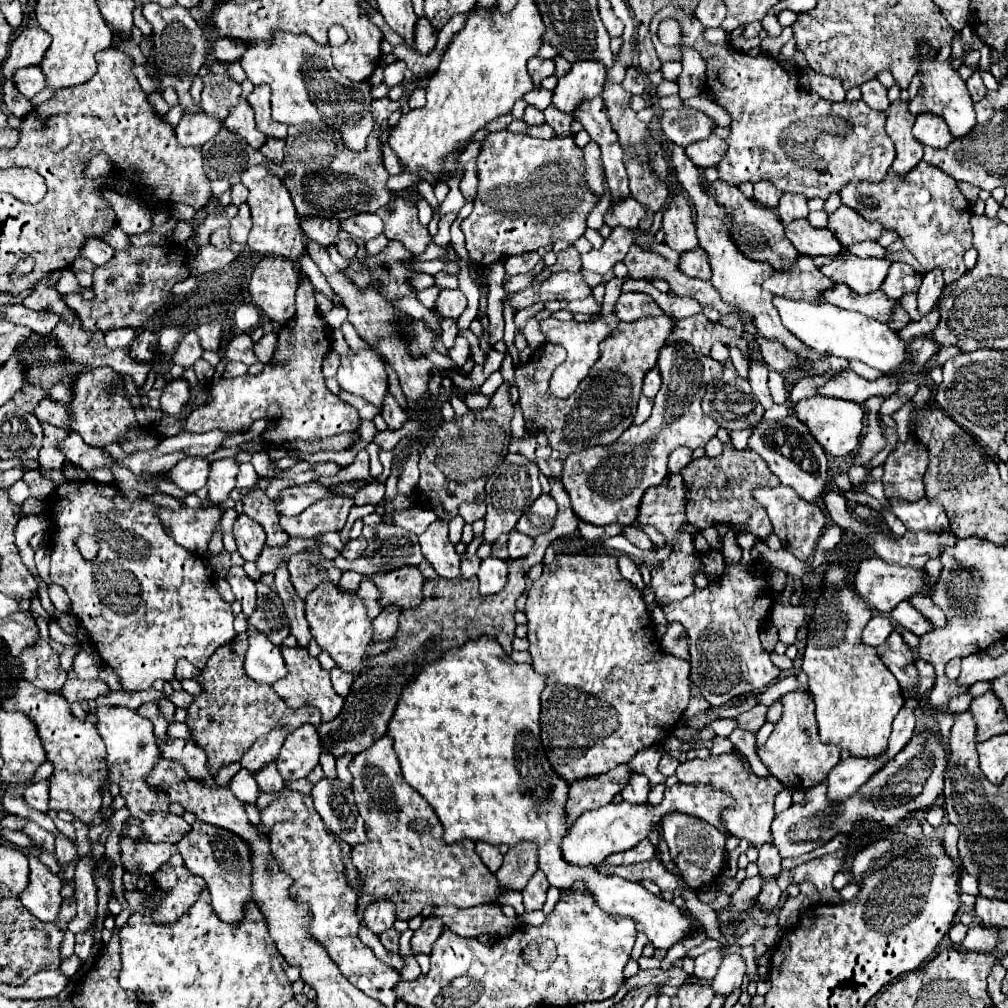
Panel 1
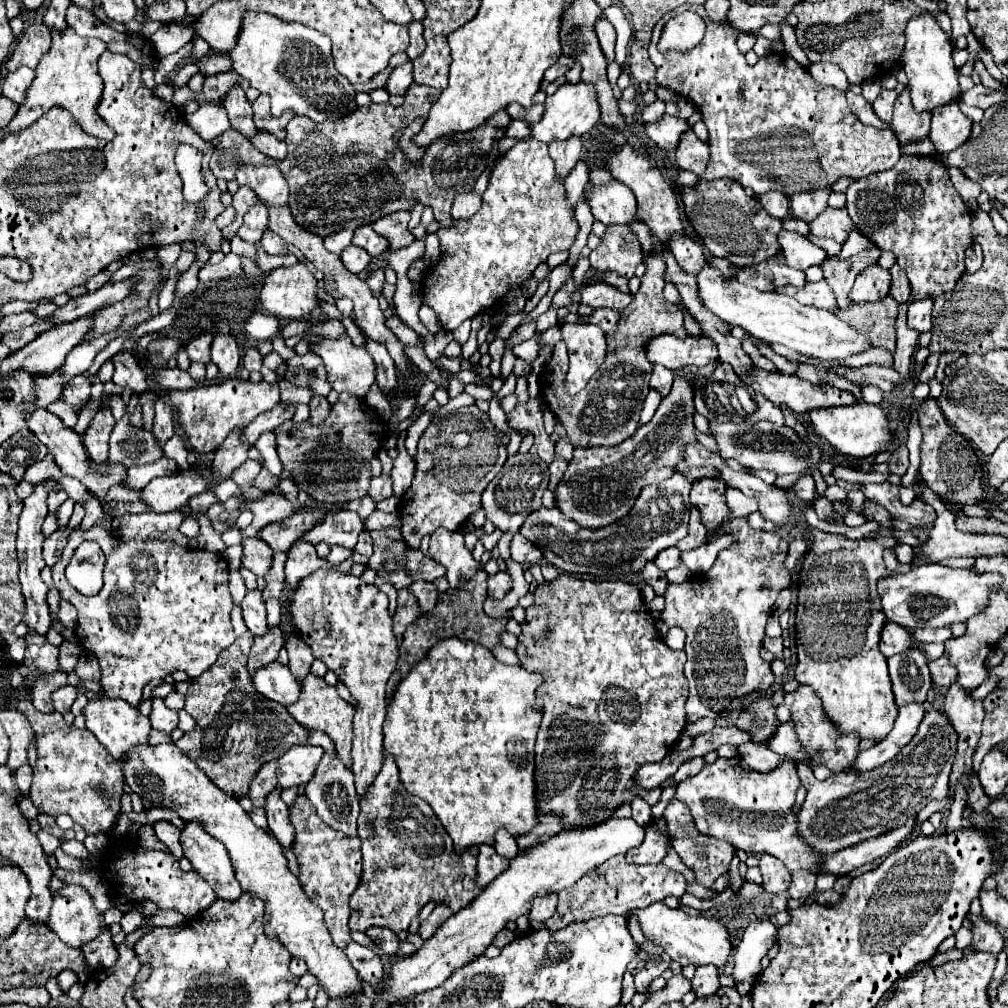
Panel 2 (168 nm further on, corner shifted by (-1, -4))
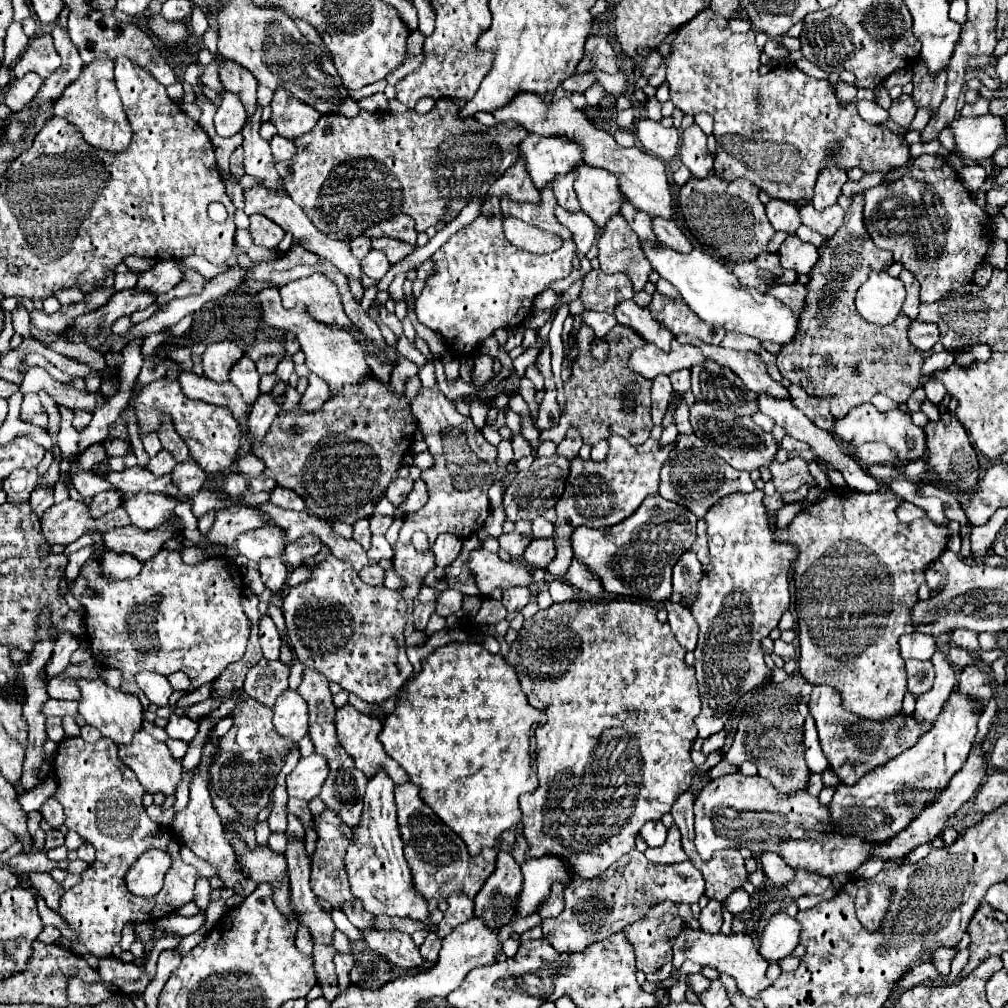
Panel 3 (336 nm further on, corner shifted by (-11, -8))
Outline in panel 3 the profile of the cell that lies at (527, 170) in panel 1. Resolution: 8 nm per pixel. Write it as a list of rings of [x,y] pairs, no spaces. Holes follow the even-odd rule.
[[[553,188],[541,190],[539,204],[519,204],[509,198],[501,198],[501,216],[479,216],[473,224],[459,230],[449,238],[433,256],[433,272],[425,280],[421,296],[415,300],[415,312],[423,326],[437,332],[445,344],[461,354],[471,356],[479,352],[479,346],[493,336],[499,328],[519,326],[533,308],[533,300],[557,278],[571,274],[571,260],[577,250],[571,240],[571,232],[561,226],[553,214],[557,202]],[[515,216],[539,230],[557,234],[563,246],[551,254],[531,254],[513,246],[503,234],[503,218]]]

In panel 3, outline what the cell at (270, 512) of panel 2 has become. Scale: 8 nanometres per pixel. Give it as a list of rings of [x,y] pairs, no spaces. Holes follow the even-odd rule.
[[[225,508],[215,512],[215,520],[211,524],[211,530],[205,534],[207,540],[213,544],[223,544],[223,546],[233,546],[235,538],[247,530],[261,528],[267,522],[263,520],[261,512],[255,508]]]

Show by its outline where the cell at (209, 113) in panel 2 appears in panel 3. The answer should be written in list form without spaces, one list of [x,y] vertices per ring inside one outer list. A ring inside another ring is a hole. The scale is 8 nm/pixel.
[[[225,92],[221,106],[217,108],[215,114],[215,130],[219,136],[233,136],[237,132],[241,132],[241,128],[247,122],[247,112],[243,108],[243,104],[239,102],[239,96]]]

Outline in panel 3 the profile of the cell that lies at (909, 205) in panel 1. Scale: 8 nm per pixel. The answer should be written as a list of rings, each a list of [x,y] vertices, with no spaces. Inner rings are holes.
[[[947,164],[941,168],[911,166],[905,176],[891,184],[881,184],[865,192],[865,228],[881,250],[889,250],[895,262],[901,262],[919,280],[921,302],[935,302],[951,290],[971,282],[975,268],[985,260],[989,244],[995,240],[987,212],[977,206],[963,182],[953,176]]]

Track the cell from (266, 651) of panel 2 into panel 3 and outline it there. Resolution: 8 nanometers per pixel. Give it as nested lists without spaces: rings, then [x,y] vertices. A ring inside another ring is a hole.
[[[259,660],[253,666],[253,670],[247,672],[243,690],[259,704],[273,708],[279,694],[287,690],[287,676],[289,676],[289,668],[283,662]]]

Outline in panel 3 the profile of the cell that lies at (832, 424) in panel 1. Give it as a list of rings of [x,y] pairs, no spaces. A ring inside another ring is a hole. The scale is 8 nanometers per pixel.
[[[871,402],[859,404],[859,406],[851,408],[851,412],[845,418],[835,420],[835,434],[841,440],[845,440],[847,444],[855,444],[855,446],[865,444],[865,442],[885,442],[899,456],[901,462],[915,462],[927,452],[925,432],[923,432],[923,428],[913,424],[909,412],[901,412],[897,408],[879,412]]]

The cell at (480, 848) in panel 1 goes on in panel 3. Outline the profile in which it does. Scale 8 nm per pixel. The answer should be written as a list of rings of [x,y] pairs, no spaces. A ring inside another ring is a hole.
[[[507,852],[497,854],[495,872],[475,896],[475,916],[485,918],[485,926],[501,930],[515,920],[517,900],[523,890],[523,874],[515,858]]]

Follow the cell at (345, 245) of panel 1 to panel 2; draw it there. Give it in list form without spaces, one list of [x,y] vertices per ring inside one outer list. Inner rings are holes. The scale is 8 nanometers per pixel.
[[[347,246],[341,252],[341,260],[343,260],[343,264],[345,264],[347,270],[351,270],[353,274],[359,274],[359,272],[363,272],[369,266],[371,256],[365,250],[357,248],[357,246]]]

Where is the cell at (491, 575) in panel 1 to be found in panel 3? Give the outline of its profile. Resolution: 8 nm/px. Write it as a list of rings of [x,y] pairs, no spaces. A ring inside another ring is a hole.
[[[517,586],[517,588],[511,588],[511,590],[505,590],[503,592],[503,606],[507,608],[507,612],[515,612],[515,610],[523,610],[527,606],[531,598],[531,592],[529,588],[523,588],[523,586]]]

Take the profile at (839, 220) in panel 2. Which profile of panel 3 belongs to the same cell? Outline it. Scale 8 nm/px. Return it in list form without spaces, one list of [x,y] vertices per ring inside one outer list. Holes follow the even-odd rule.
[[[811,202],[799,206],[799,214],[801,214],[801,222],[813,230],[817,230],[821,236],[825,238],[831,238],[831,234],[837,232],[837,228],[843,224],[843,216],[845,216],[845,210],[835,204],[835,206],[829,206],[827,210],[813,210]]]

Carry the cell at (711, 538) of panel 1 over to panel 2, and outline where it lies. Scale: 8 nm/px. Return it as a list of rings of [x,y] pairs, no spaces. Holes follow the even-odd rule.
[[[703,478],[691,488],[691,504],[701,510],[707,530],[725,522],[725,532],[735,534],[737,544],[721,550],[705,574],[691,576],[683,584],[669,584],[661,612],[661,620],[667,626],[679,626],[687,634],[687,722],[695,722],[701,716],[715,718],[727,708],[727,700],[755,690],[767,690],[773,684],[771,664],[759,656],[759,650],[777,594],[791,584],[791,574],[783,564],[789,546],[787,540],[775,532],[753,530],[745,518],[733,518],[725,504],[725,488],[715,478]]]

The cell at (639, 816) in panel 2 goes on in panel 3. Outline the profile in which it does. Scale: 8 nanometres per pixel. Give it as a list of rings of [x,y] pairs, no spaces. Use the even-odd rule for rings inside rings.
[[[655,820],[655,822],[647,822],[639,834],[649,848],[657,848],[657,846],[663,846],[667,838],[667,828],[663,826],[661,820]]]

